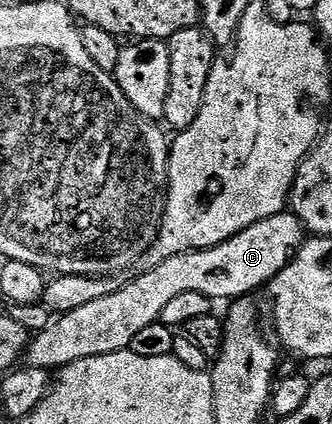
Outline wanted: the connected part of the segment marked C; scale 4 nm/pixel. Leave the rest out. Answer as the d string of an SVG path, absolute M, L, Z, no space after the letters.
M282 213L275 217L267 217L247 229L243 229L243 233L235 233L235 237L231 237L211 249L188 251L167 257L167 261L163 261L163 265L155 265L142 270L140 272L142 275L135 276L130 283L122 282L115 293L111 293L107 297L99 297L99 301L91 301L88 305L79 305L79 309L74 311L58 314L49 322L47 329L36 332L30 338L29 346L26 347L23 356L24 362L28 366L43 368L53 373L80 359L126 350L131 345L133 338L146 325L158 322L163 309L174 297L180 297L182 293L203 293L208 299L214 301L220 301L220 299L232 301L252 296L256 287L264 288L292 261L293 256L301 250L301 245L306 242L306 239L307 232L305 226L299 221L299 217L295 217L292 213Z

